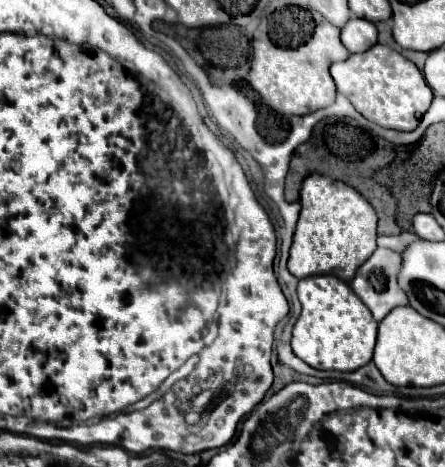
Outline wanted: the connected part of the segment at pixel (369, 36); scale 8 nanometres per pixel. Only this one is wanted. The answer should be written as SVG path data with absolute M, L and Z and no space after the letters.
M353 17L341 29L341 41L349 53L363 53L377 43L377 29L371 21Z

